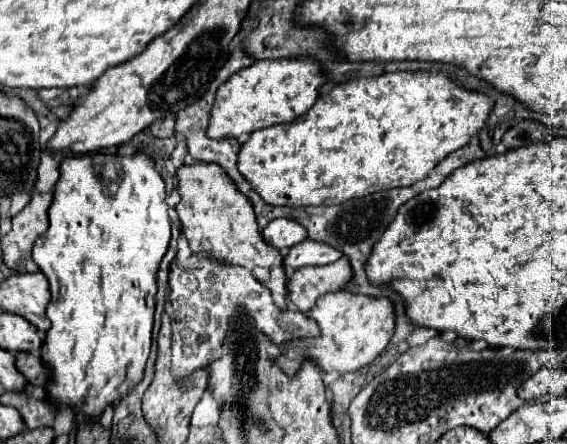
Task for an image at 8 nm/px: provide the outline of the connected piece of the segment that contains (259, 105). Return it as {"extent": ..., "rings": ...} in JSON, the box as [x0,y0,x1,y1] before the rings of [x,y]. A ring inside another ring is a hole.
{"extent":[207,58,325,140],"rings":[[[287,58],[287,60],[259,60],[249,68],[243,68],[235,72],[225,84],[219,86],[215,94],[215,102],[209,110],[209,126],[207,126],[207,136],[209,138],[235,138],[235,140],[245,140],[247,134],[259,130],[259,128],[269,128],[275,124],[285,124],[309,110],[309,106],[315,104],[319,96],[319,88],[325,84],[325,76],[321,72],[321,66],[313,58]]]}

